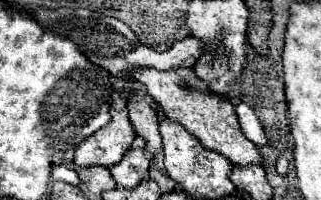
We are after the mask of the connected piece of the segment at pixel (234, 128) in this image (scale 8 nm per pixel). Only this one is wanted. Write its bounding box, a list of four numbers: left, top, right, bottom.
[135,69,265,169]

